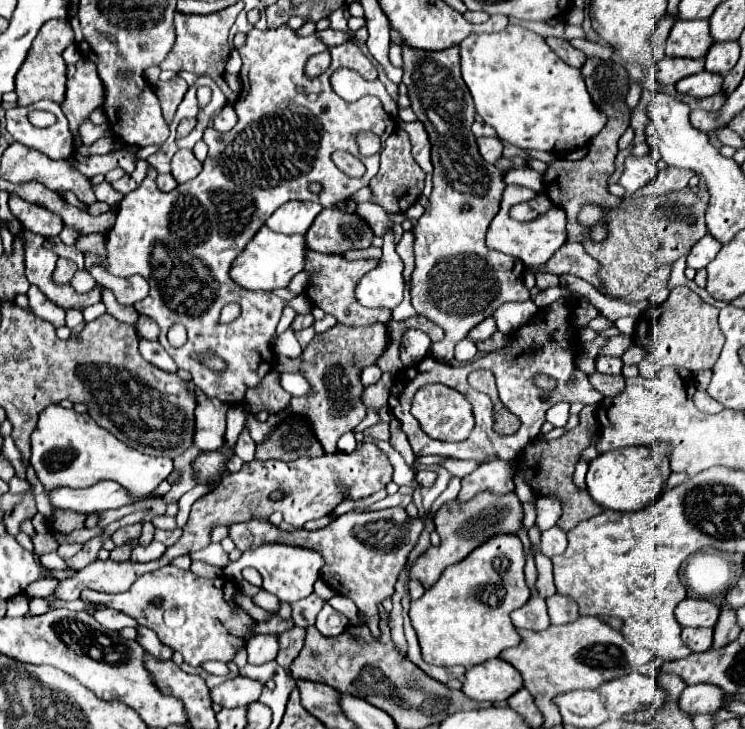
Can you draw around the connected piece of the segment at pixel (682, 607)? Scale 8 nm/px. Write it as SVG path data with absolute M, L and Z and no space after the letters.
M684 598L676 606L676 620L680 626L714 626L718 614L718 606L708 600Z

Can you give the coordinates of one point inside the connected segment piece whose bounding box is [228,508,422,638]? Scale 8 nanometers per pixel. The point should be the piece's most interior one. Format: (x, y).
(363, 552)

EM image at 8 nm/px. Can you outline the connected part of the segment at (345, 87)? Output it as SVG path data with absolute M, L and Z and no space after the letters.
M340 68L338 72L334 72L332 76L332 88L334 92L348 100L348 102L354 102L358 98L362 98L364 94L372 94L372 96L378 96L384 104L384 110L396 118L398 116L398 104L390 98L390 94L386 92L386 88L380 80L376 82L366 82L362 76L358 76L356 72L348 72L346 68Z

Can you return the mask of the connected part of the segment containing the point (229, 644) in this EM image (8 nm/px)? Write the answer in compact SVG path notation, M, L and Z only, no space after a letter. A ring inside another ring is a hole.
M168 564L164 568L140 576L124 594L84 590L82 598L102 602L108 608L132 616L138 624L154 630L160 642L164 642L172 650L182 652L184 662L188 666L198 668L202 666L202 662L208 660L220 660L226 664L232 662L236 652L246 648L246 644L256 636L256 622L242 606L238 606L238 594L240 588L230 578L200 578L188 570L180 570L178 566ZM158 596L164 600L160 608L152 606L152 600Z

